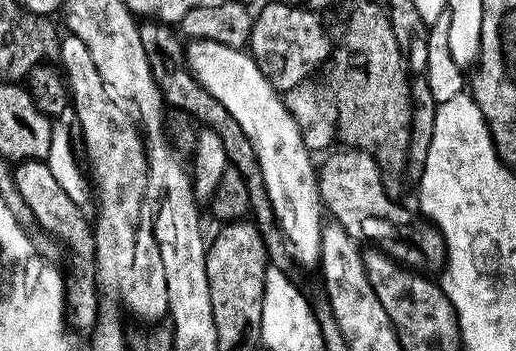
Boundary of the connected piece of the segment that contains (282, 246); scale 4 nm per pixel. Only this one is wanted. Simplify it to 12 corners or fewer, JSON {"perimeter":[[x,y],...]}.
{"perimeter":[[139,22],[140,45],[167,108],[219,134],[248,185],[269,262],[290,249],[266,196],[258,158],[236,117],[196,81],[171,24]]}

